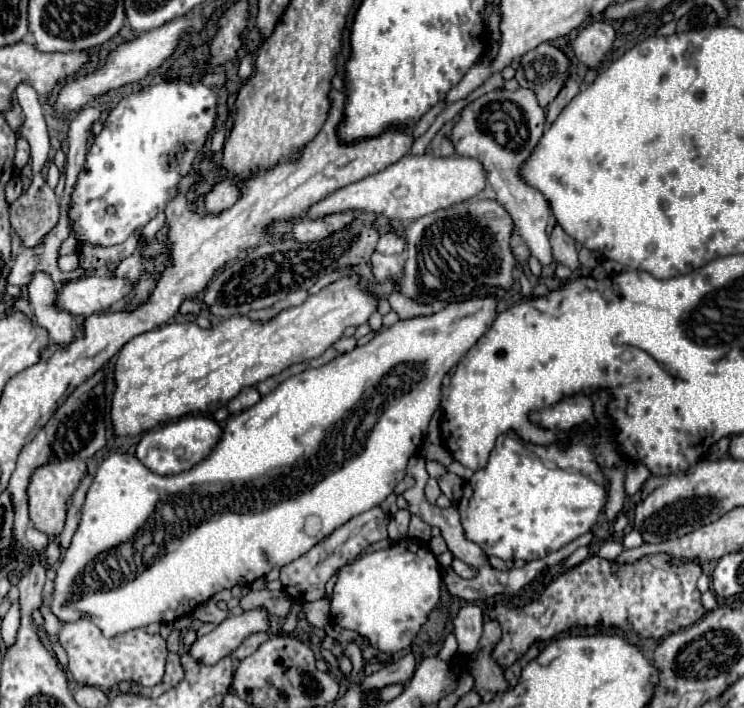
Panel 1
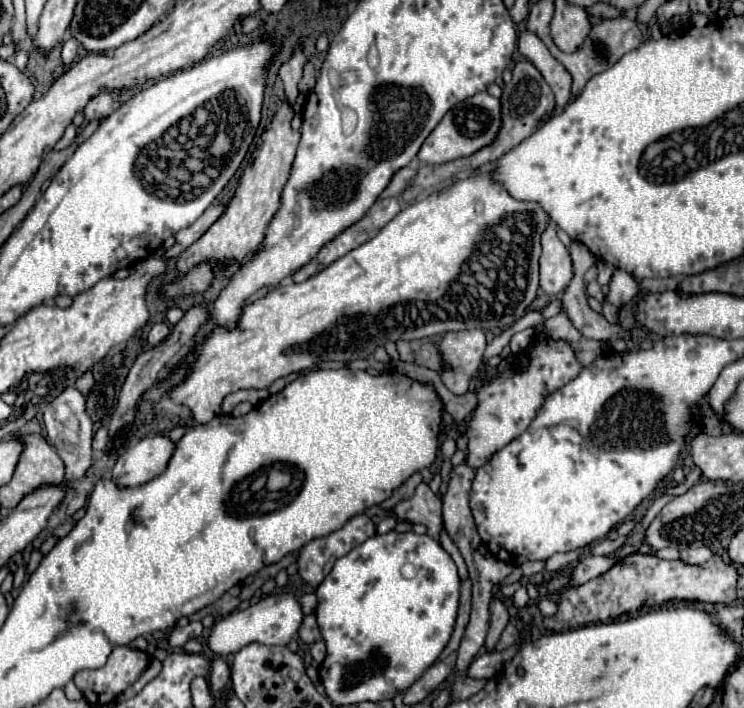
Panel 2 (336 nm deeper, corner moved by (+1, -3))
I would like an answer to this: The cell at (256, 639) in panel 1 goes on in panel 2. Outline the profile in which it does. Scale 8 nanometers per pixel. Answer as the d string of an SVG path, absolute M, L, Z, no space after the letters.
M222 658L214 660L212 662L212 672L210 672L210 690L212 692L224 690L228 680L230 680L230 668L228 668L228 664Z

